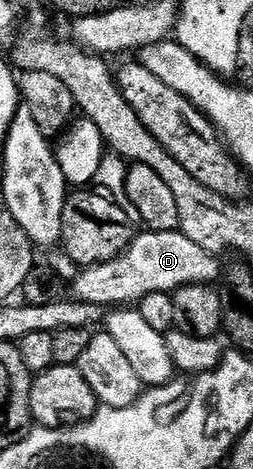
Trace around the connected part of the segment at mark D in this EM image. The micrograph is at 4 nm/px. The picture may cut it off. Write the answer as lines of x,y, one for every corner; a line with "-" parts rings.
142,230
133,242
114,260
83,267
74,280
73,299
92,302
103,308
134,306
148,294
169,292
173,294
186,284
214,284
223,275
223,265
215,253
203,250
190,241
180,230
177,232
151,232

